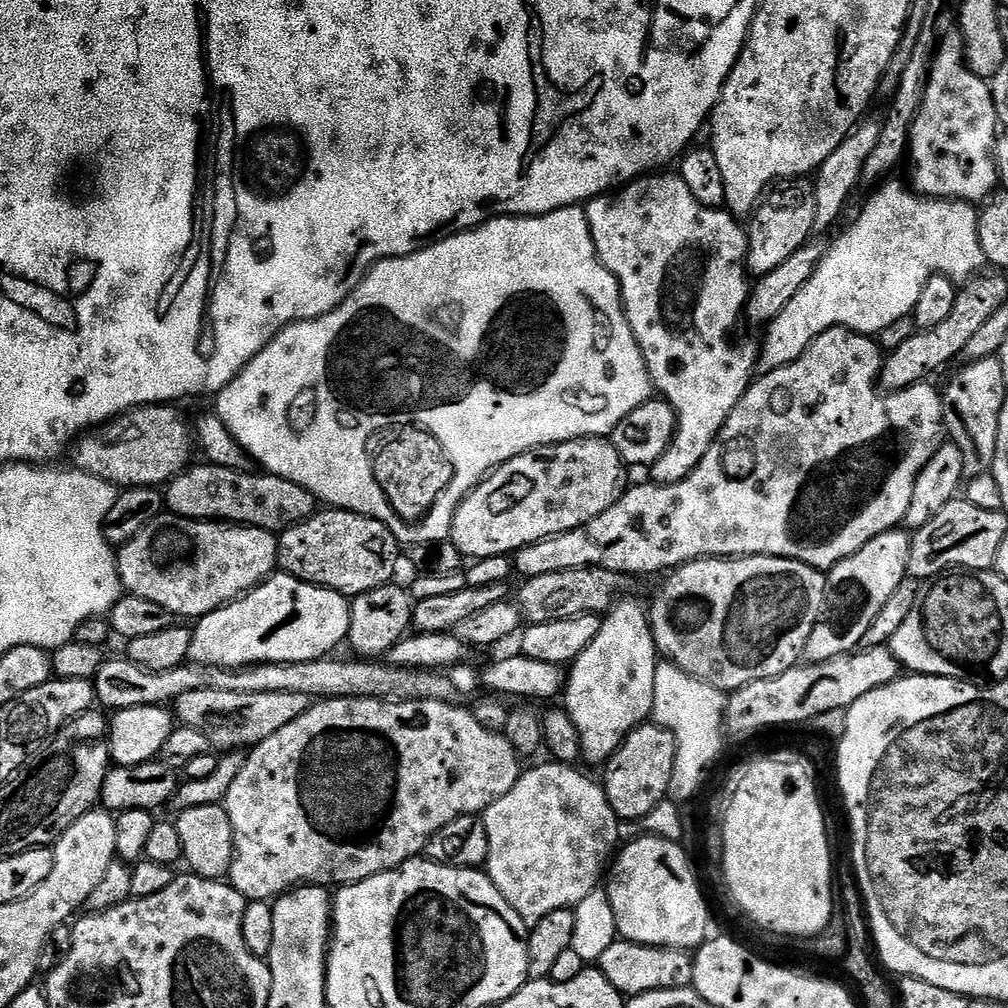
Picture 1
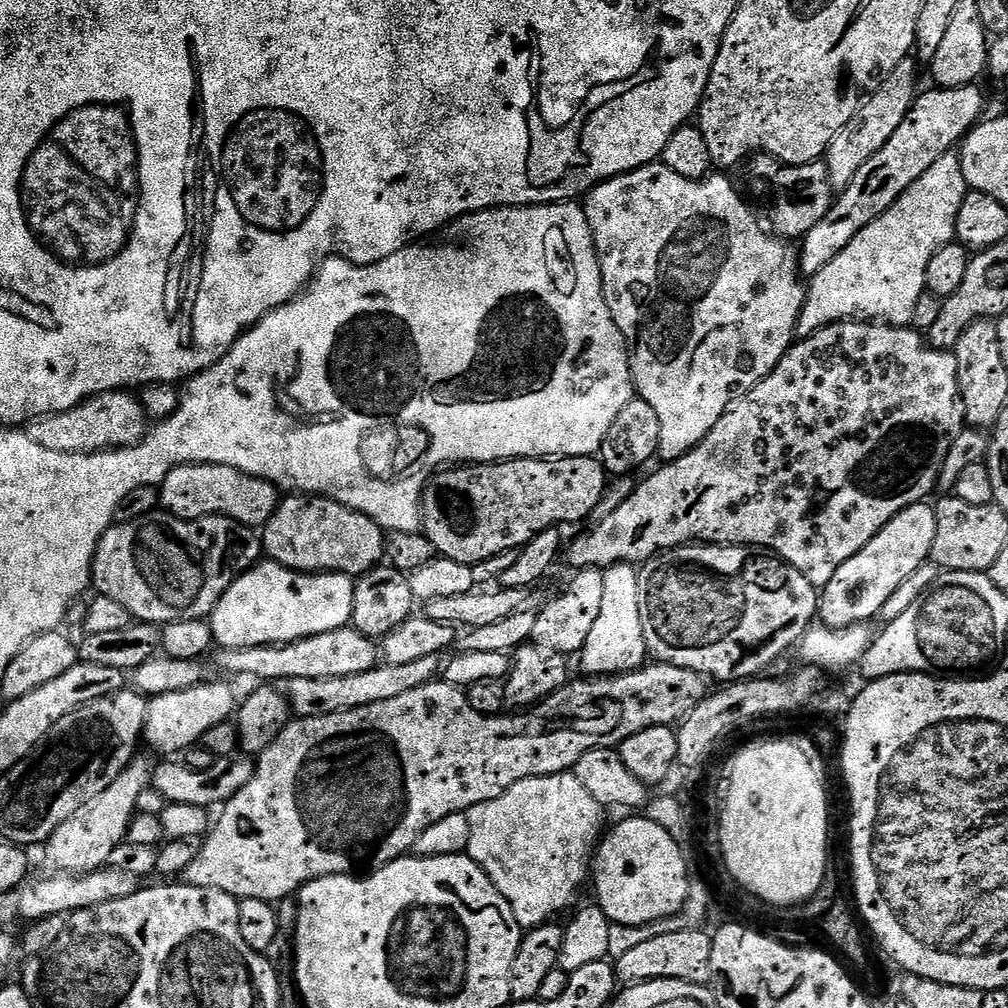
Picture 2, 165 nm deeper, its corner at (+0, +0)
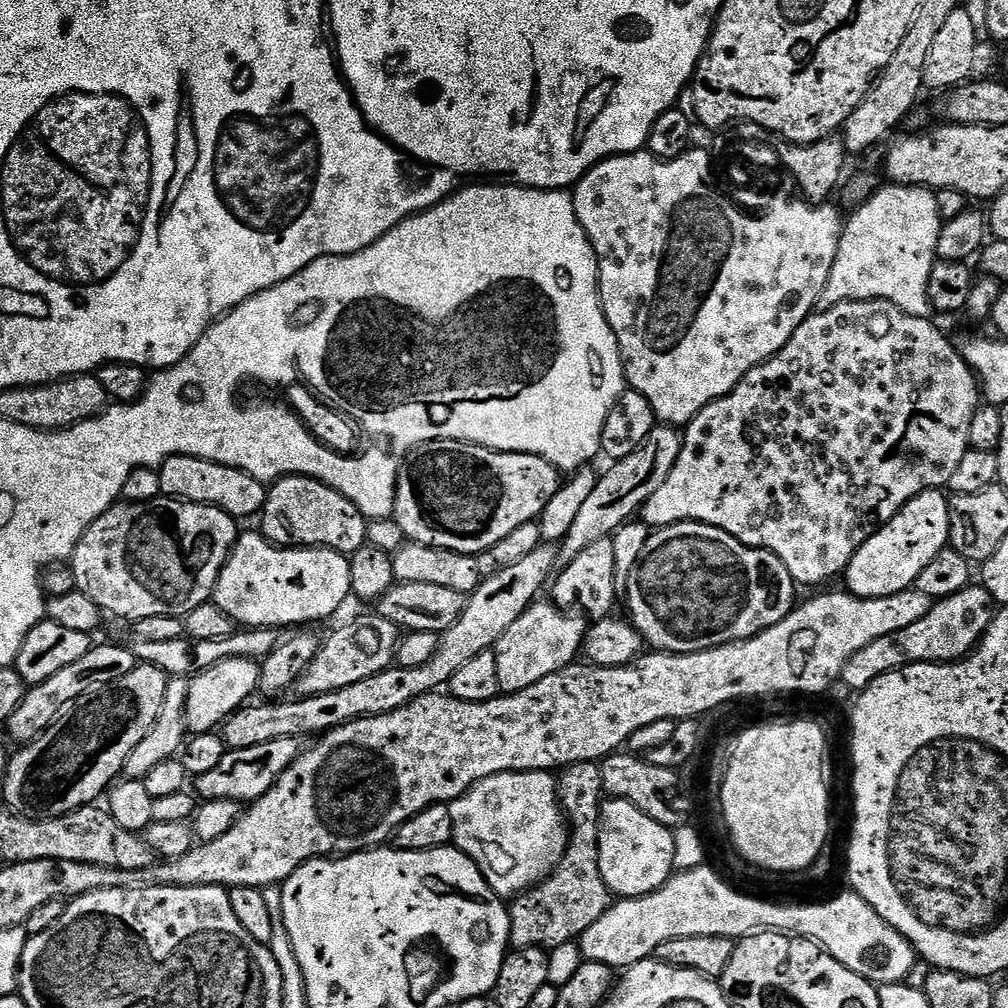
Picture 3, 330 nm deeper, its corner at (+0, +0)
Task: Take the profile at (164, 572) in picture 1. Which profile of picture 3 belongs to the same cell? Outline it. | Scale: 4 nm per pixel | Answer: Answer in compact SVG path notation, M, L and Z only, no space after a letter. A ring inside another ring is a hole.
M161 498L151 500L149 504L129 504L127 502L117 502L113 504L106 514L102 514L95 522L88 527L86 534L82 536L76 551L72 554L70 567L74 574L76 591L86 594L90 602L99 606L101 613L112 616L121 616L124 620L135 622L142 618L158 618L159 616L188 616L190 610L198 610L198 606L209 603L213 599L216 591L216 583L220 577L220 571L224 569L224 564L228 560L229 554L235 548L238 539L238 521L236 517L226 514L209 504L185 504L183 500L169 500Z

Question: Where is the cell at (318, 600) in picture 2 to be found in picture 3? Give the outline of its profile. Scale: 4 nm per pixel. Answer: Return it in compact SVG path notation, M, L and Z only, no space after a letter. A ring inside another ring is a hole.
M253 530L239 537L235 548L232 549L228 560L224 564L224 569L220 571L220 577L216 583L216 591L214 593L214 602L218 606L222 606L226 610L226 614L230 614L230 618L235 620L237 625L249 628L274 628L277 630L285 630L291 624L300 624L296 626L312 626L315 620L324 620L327 616L332 616L344 604L344 599L349 599L352 587L350 586L350 560L341 552L335 552L329 548L278 548L275 544L271 544L264 539L259 531Z

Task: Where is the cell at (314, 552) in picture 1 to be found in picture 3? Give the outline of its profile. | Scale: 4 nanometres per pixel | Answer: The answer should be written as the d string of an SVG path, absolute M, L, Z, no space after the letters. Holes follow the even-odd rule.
M284 476L275 481L268 488L268 497L258 517L258 523L264 539L278 548L329 548L351 558L356 551L368 544L369 521L360 513L358 506L354 506L350 498L338 494L338 490L326 486L312 476Z

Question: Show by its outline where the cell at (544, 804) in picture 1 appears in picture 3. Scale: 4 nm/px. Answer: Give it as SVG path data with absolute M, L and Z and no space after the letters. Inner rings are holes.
M503 772L474 785L469 792L448 805L454 818L455 847L466 853L482 870L486 882L502 898L515 898L547 880L562 862L568 849L569 827L560 807L558 780L547 772Z

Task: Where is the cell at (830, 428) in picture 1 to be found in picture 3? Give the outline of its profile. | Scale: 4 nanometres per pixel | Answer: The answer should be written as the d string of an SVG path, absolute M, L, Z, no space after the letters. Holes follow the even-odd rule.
M850 300L846 304L839 304L825 312L817 311L815 314L808 316L802 322L802 326L798 326L798 330L794 330L794 334L790 338L790 342L786 342L786 346L777 356L771 356L765 364L760 364L754 370L750 370L750 374L746 374L746 378L742 378L742 382L733 392L726 394L721 400L715 400L705 406L696 417L686 426L683 433L684 446L682 454L678 456L678 462L674 466L674 470L670 470L670 478L666 478L666 482L662 482L662 486L658 486L658 490L654 490L654 494L650 494L650 498L642 509L643 523L647 524L649 529L655 530L665 528L671 524L681 524L683 520L695 520L698 524L709 524L715 528L726 530L726 534L730 534L734 538L738 538L738 542L742 542L751 548L764 548L767 552L773 552L778 558L782 558L782 562L790 570L790 574L795 578L797 585L804 584L824 584L827 580L832 580L841 575L844 569L854 558L854 554L860 547L874 535L880 527L888 524L904 509L909 502L918 494L929 490L940 490L948 485L950 478L954 474L954 470L958 467L958 462L962 462L962 454L966 454L970 447L970 430L974 422L974 414L976 409L982 404L982 389L978 383L978 377L972 371L971 366L963 358L961 349L955 348L938 329L932 325L931 319L922 316L911 316L906 314L901 308L896 308L890 302L885 300Z

